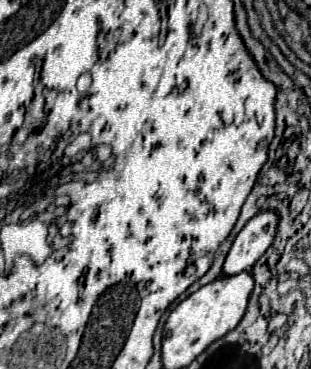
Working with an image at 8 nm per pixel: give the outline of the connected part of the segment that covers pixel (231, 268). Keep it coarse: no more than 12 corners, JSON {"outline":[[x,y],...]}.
{"outline":[[262,210],[238,232],[224,274],[248,270],[270,248],[278,212]]}

